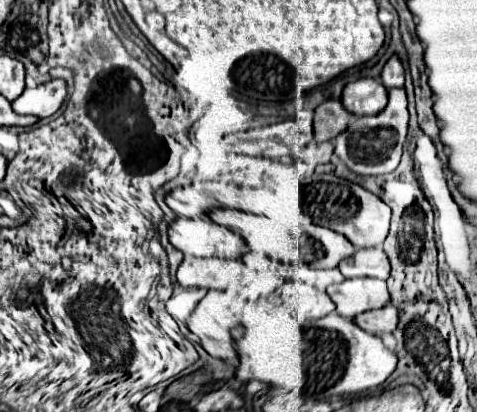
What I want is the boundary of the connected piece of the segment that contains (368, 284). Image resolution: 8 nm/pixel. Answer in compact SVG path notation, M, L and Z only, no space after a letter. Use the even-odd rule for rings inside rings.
M352 278L342 284L332 284L328 286L328 296L336 304L336 312L348 320L390 304L386 282L376 278Z

